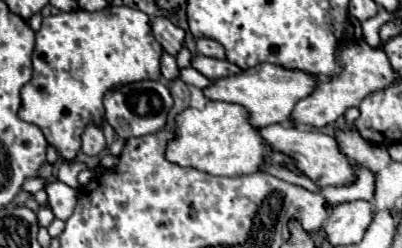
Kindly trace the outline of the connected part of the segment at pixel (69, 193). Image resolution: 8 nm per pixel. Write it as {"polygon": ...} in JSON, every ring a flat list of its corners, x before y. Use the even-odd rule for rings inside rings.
{"polygon":[[50,181,46,185,46,193,48,193,48,201,56,219,66,221,76,207,76,191,60,181]]}

